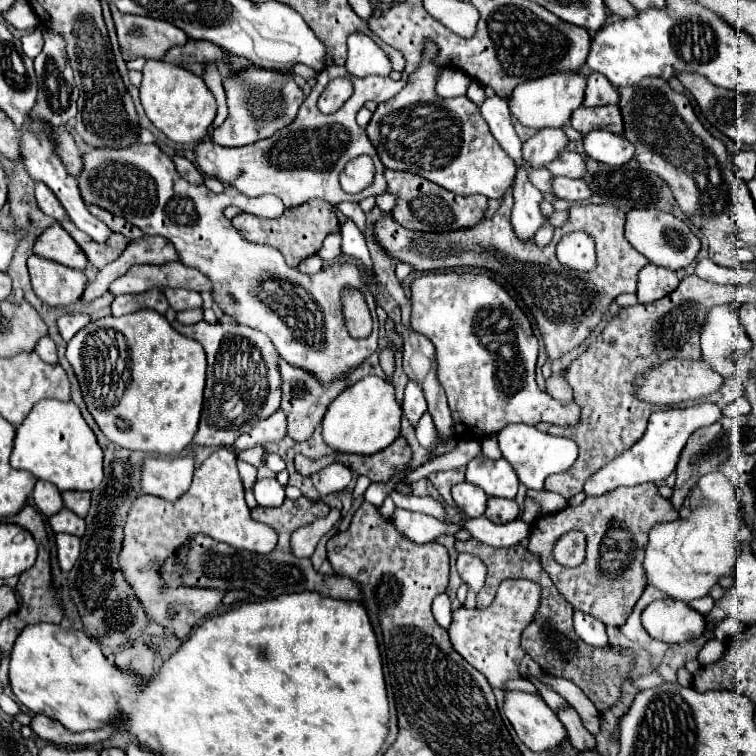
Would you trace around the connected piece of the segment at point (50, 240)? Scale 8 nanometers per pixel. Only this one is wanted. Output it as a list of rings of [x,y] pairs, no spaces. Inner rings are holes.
[[[55,222],[51,224],[37,240],[33,246],[33,254],[65,264],[69,268],[83,270],[87,266],[87,258],[83,250],[77,246],[77,242]]]

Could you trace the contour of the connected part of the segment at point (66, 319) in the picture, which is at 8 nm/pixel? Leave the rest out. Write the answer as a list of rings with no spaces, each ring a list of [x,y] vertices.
[[[63,314],[57,318],[57,328],[59,328],[59,334],[63,336],[65,342],[71,340],[87,324],[89,324],[87,314]]]

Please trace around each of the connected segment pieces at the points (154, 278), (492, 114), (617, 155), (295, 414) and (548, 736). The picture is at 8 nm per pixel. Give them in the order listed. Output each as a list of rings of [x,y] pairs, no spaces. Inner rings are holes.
[[[169,262],[163,266],[131,266],[129,272],[117,278],[109,292],[113,296],[135,294],[161,288],[187,288],[197,292],[211,292],[211,282],[205,274],[195,268],[187,268],[179,262]]]
[[[493,96],[487,98],[481,106],[479,106],[481,114],[485,116],[485,122],[489,124],[493,136],[497,138],[497,142],[501,144],[503,150],[509,152],[509,156],[517,162],[517,166],[523,166],[523,156],[521,156],[521,140],[513,128],[511,122],[511,114],[509,114],[509,106],[507,100]]]
[[[593,130],[583,138],[583,142],[587,156],[609,166],[623,166],[633,158],[633,146],[627,138],[607,130]]]
[[[279,360],[279,372],[281,372],[281,378],[283,378],[281,408],[287,414],[287,422],[289,422],[287,434],[295,442],[305,442],[305,440],[311,438],[315,428],[321,424],[321,420],[327,412],[327,406],[345,388],[347,380],[337,380],[333,384],[319,384],[309,372],[303,372],[301,368],[291,368],[291,366],[287,366],[285,360]]]
[[[505,692],[503,710],[517,736],[533,752],[553,750],[567,738],[563,724],[539,694]]]

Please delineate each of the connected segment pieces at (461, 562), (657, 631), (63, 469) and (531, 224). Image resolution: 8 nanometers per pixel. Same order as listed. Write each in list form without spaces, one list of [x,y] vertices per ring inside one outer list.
[[[459,554],[457,558],[457,572],[463,578],[463,582],[479,592],[485,584],[485,564],[475,558],[473,554]]]
[[[673,598],[651,602],[643,610],[641,622],[649,636],[667,644],[689,642],[705,632],[705,616],[693,610],[687,602]]]
[[[39,400],[39,404],[35,404],[35,408],[17,428],[11,466],[33,472],[41,480],[53,482],[61,492],[91,492],[103,480],[103,452],[75,402]]]
[[[525,168],[517,170],[517,178],[513,184],[513,198],[515,198],[515,206],[511,212],[511,224],[515,236],[523,242],[531,240],[545,222],[557,228],[563,226],[565,220],[568,220],[568,211],[554,213],[549,218],[541,214],[539,206],[543,202],[543,194],[531,184]]]

